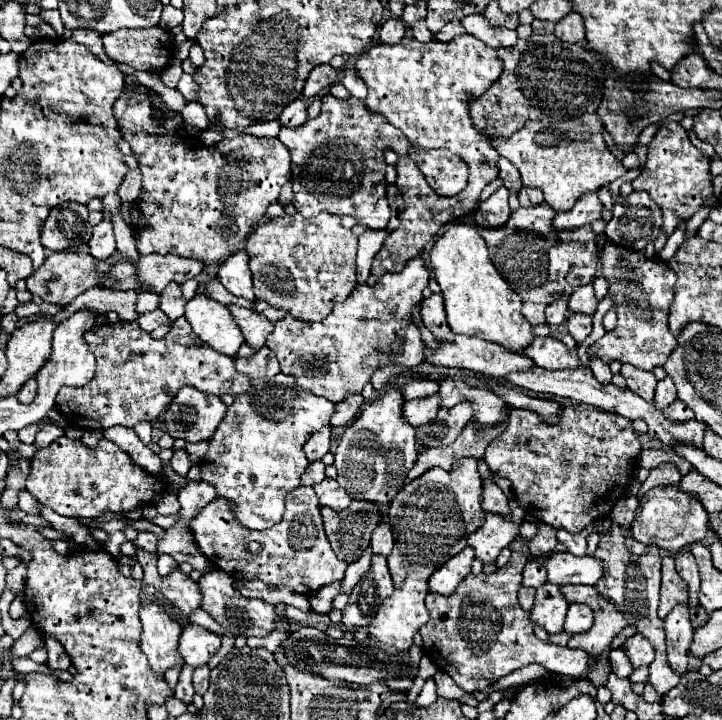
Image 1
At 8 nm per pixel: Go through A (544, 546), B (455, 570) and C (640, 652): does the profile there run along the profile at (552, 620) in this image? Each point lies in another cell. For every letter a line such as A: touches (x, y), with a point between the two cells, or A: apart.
A: apart
B: apart
C: apart

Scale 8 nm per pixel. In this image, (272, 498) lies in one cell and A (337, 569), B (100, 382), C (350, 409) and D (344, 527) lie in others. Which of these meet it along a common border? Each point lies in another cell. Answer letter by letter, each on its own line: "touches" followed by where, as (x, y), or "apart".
A: touches (253, 529)
B: touches (246, 390)
C: touches (332, 413)
D: apart

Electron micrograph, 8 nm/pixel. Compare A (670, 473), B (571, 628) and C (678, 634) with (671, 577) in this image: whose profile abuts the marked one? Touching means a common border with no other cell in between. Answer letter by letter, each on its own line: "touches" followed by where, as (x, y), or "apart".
A: apart
B: apart
C: touches (674, 606)

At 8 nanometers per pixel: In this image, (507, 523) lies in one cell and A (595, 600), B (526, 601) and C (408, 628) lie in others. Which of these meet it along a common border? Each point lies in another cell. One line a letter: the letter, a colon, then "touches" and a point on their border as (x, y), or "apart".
A: apart
B: apart
C: touches (476, 530)

